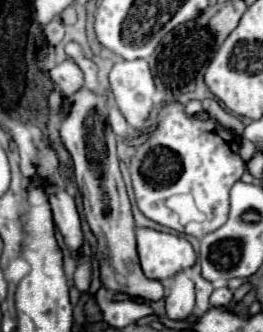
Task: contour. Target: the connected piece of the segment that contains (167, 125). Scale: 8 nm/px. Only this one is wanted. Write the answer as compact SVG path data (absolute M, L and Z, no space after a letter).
M182 104L160 110L158 130L144 142L130 162L130 176L140 212L180 234L204 238L228 218L228 192L246 172L240 154L240 138L204 116L186 116Z

